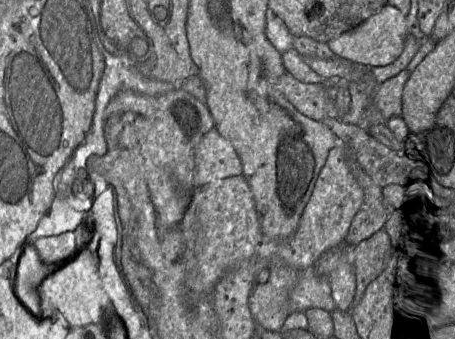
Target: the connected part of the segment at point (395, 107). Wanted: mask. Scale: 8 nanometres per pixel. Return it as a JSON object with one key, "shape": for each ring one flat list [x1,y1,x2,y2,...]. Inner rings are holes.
{"shape":[[403,70,398,75,377,85,372,103,381,112,384,123,401,117,403,88,412,72]]}

